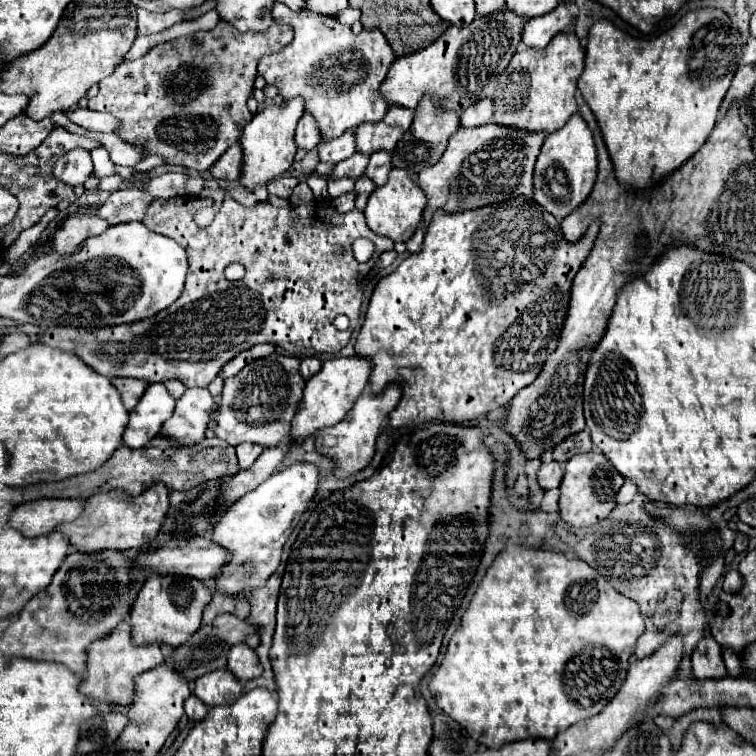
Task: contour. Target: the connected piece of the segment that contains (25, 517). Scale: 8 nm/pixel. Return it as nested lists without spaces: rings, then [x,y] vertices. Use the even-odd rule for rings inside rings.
[[[44,497],[18,505],[8,525],[24,533],[26,537],[38,537],[50,533],[56,525],[64,521],[74,521],[84,513],[84,499],[62,499],[62,497]]]

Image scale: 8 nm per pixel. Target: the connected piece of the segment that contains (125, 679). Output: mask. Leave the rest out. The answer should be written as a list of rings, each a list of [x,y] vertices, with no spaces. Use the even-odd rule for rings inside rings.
[[[124,621],[110,633],[108,639],[94,641],[88,649],[88,675],[82,681],[82,693],[86,693],[90,699],[104,703],[120,703],[120,705],[130,705],[136,691],[134,691],[134,677],[138,673],[144,673],[148,669],[154,669],[164,661],[164,651],[162,645],[158,643],[148,643],[148,645],[134,645],[132,641],[132,627]]]

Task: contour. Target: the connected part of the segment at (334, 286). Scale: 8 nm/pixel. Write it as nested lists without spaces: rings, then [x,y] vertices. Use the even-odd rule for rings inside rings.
[[[172,197],[172,199],[156,199],[154,205],[146,211],[144,223],[150,231],[162,233],[166,237],[176,239],[188,253],[190,271],[186,277],[186,285],[182,295],[166,309],[148,319],[140,319],[134,323],[114,325],[114,327],[52,327],[40,329],[40,341],[50,347],[60,347],[64,351],[76,353],[92,365],[94,371],[106,377],[138,377],[150,383],[158,383],[164,379],[178,379],[186,387],[206,387],[220,369],[234,359],[244,349],[250,349],[258,343],[274,343],[282,347],[286,353],[304,357],[304,355],[334,355],[346,347],[350,335],[358,323],[362,309],[362,281],[374,267],[376,259],[382,251],[394,249],[394,241],[390,237],[382,237],[374,233],[364,213],[356,207],[348,213],[340,213],[326,201],[314,201],[308,205],[286,205],[274,207],[268,201],[260,201],[254,207],[244,207],[242,203],[224,197],[212,225],[198,227],[194,221],[196,211],[214,205],[212,199],[200,197]],[[358,237],[366,237],[374,241],[376,251],[374,257],[360,265],[354,259],[352,243]],[[342,245],[342,253],[336,255],[334,247]],[[230,263],[240,263],[246,269],[244,279],[228,281],[224,269]],[[336,315],[348,315],[350,327],[346,331],[338,331],[334,327]]]

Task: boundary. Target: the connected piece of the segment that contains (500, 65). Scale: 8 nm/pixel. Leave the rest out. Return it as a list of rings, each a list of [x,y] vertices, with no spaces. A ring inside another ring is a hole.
[[[502,9],[498,13],[480,15],[466,27],[450,25],[432,45],[394,61],[382,83],[384,97],[390,105],[416,109],[422,95],[430,93],[440,99],[444,109],[458,113],[482,97],[492,97],[496,93],[498,77],[522,43],[522,27],[526,21],[526,17],[520,17],[510,9]]]

